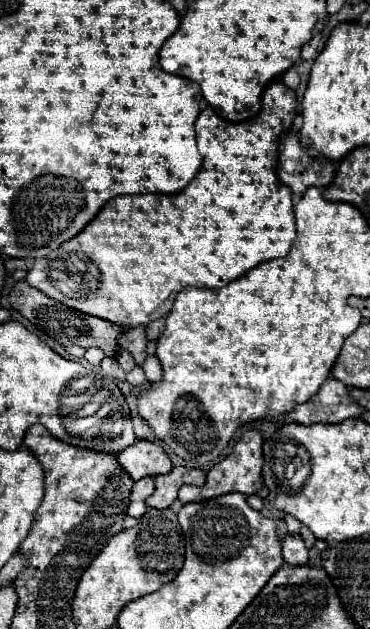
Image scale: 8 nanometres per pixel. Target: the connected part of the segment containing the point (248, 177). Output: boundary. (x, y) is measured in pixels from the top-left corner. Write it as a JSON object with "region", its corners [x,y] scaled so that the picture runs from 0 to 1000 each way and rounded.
{"region":[[[735,129],[714,151],[703,180],[686,189],[627,196],[557,170],[530,189],[530,224],[546,243],[535,278],[476,310],[319,310],[297,316],[270,339],[168,393],[135,399],[119,412],[92,412],[70,450],[189,491],[319,510],[330,520],[400,517],[459,498],[476,466],[508,453],[605,456],[616,447],[670,434],[692,421],[768,409],[800,377],[789,304],[751,288],[751,231],[768,208],[789,202],[800,180],[800,148],[762,129]]]}

